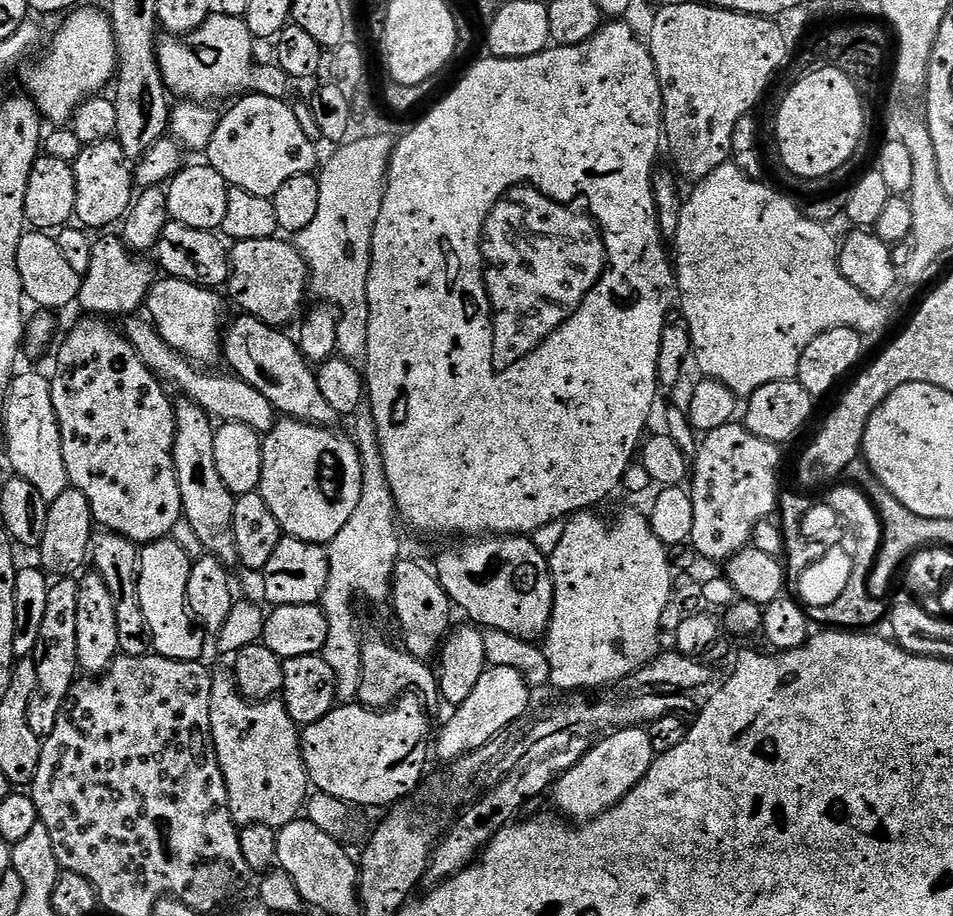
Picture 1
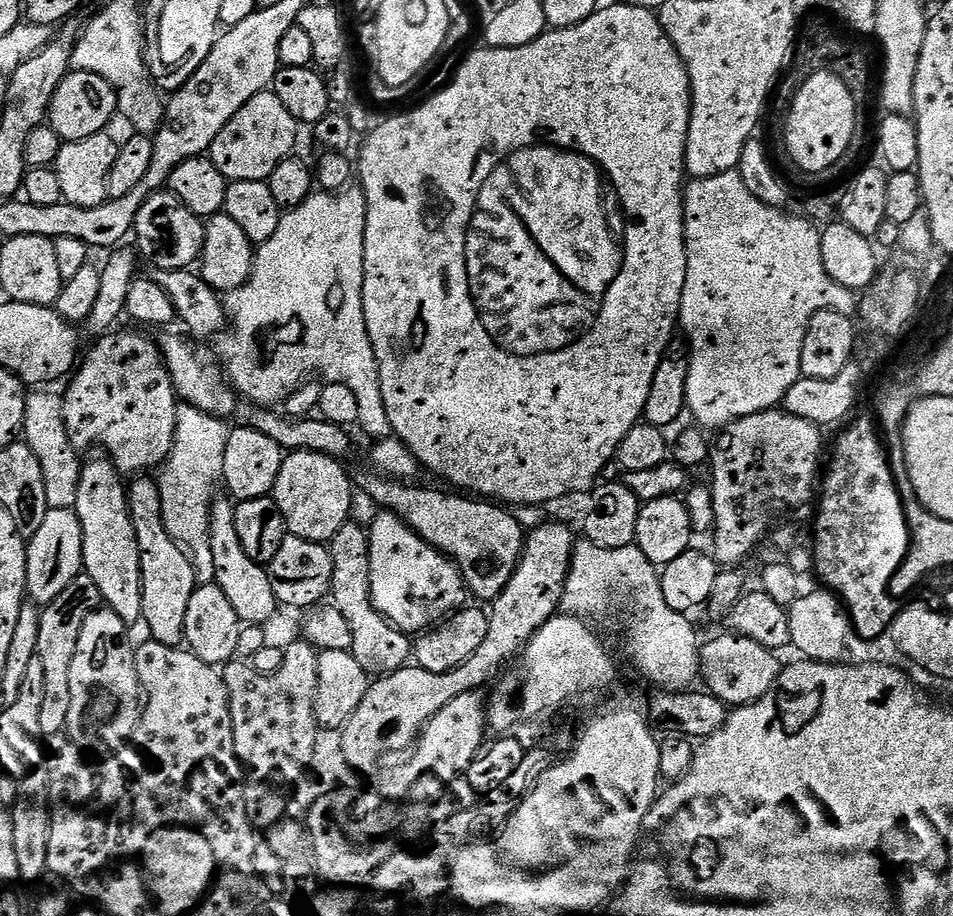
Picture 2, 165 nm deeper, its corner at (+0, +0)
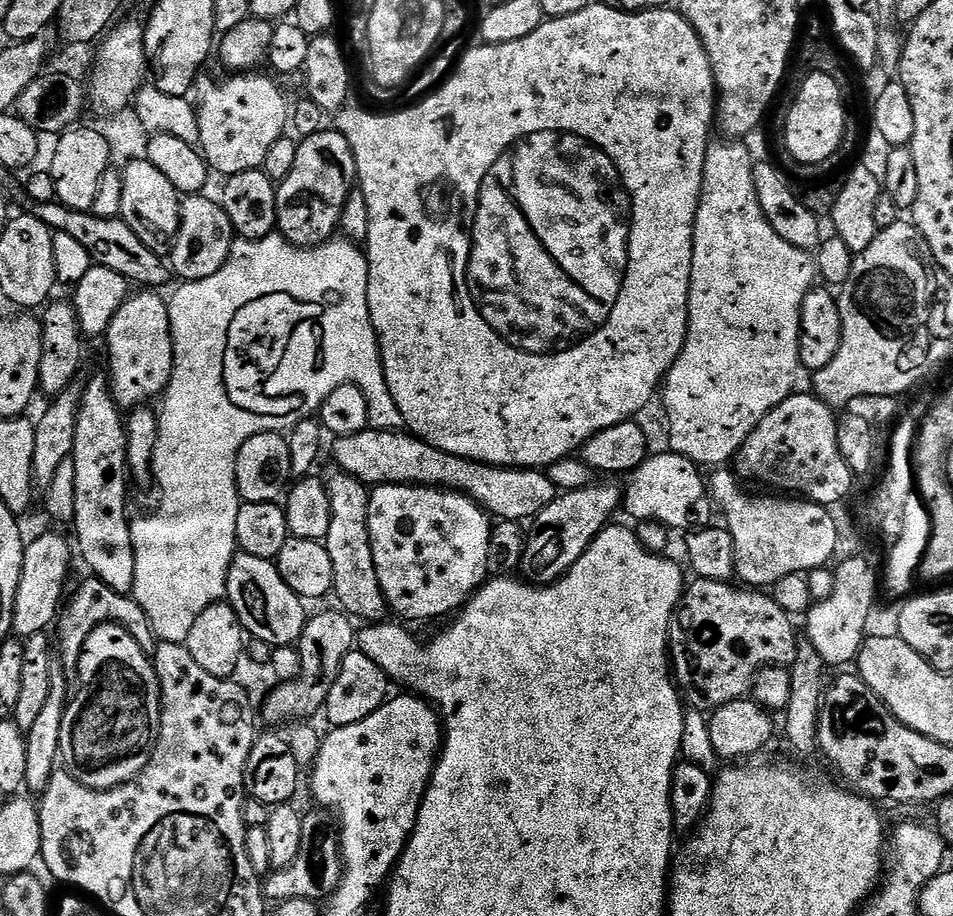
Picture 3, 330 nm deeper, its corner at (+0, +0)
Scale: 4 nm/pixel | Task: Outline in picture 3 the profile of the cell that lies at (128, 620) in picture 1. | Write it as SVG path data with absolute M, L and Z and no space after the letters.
M107 375L87 381L78 410L78 430L71 454L72 489L74 490L75 547L91 575L106 582L110 590L131 593L134 586L134 546L128 516L127 434L125 417L116 407Z

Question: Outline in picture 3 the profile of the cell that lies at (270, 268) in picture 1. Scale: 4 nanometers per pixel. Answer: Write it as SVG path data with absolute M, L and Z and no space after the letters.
M188 194L180 205L180 229L170 249L170 268L181 277L181 281L210 278L210 274L218 274L222 266L226 266L226 258L230 258L234 233L232 223L226 214L223 203L207 200L204 194Z

